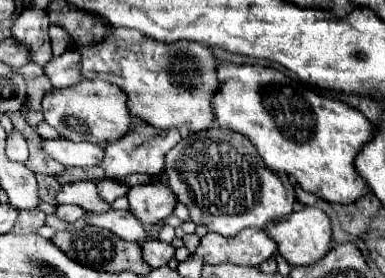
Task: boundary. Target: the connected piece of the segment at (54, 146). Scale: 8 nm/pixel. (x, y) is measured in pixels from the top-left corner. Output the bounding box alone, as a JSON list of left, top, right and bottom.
[43,139,103,167]

